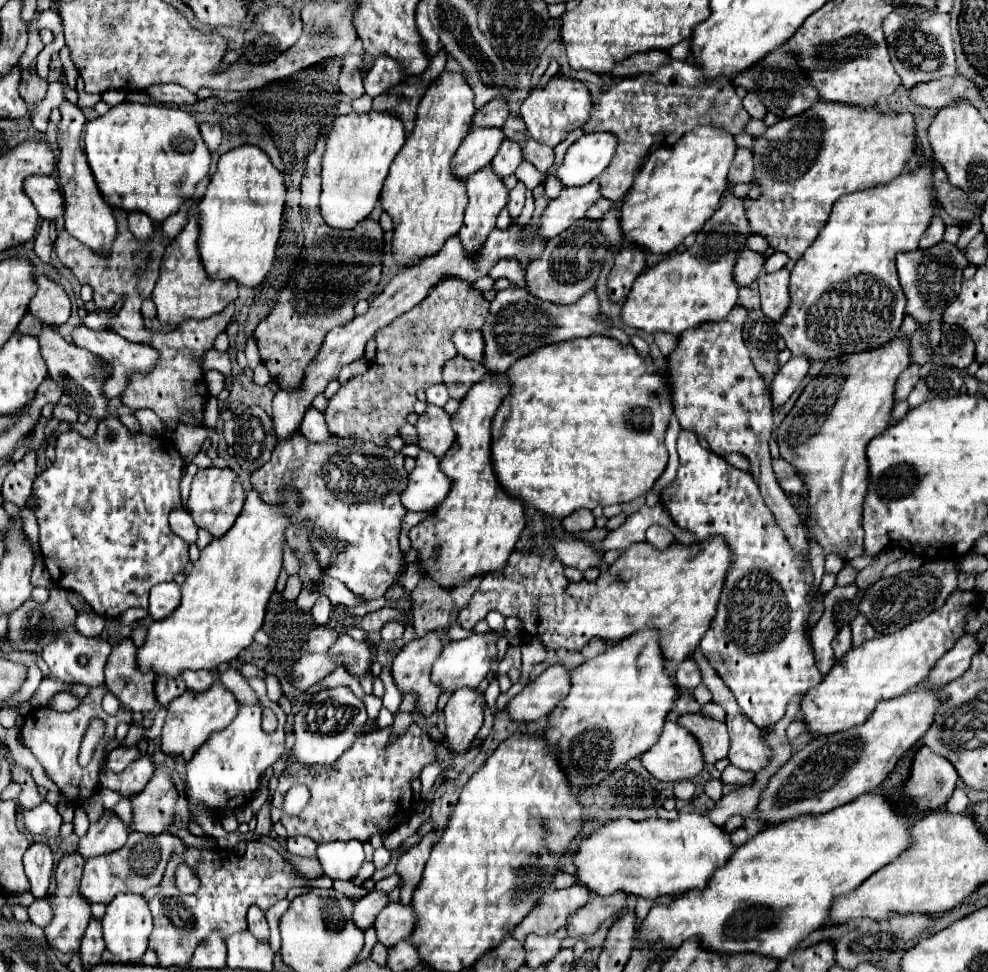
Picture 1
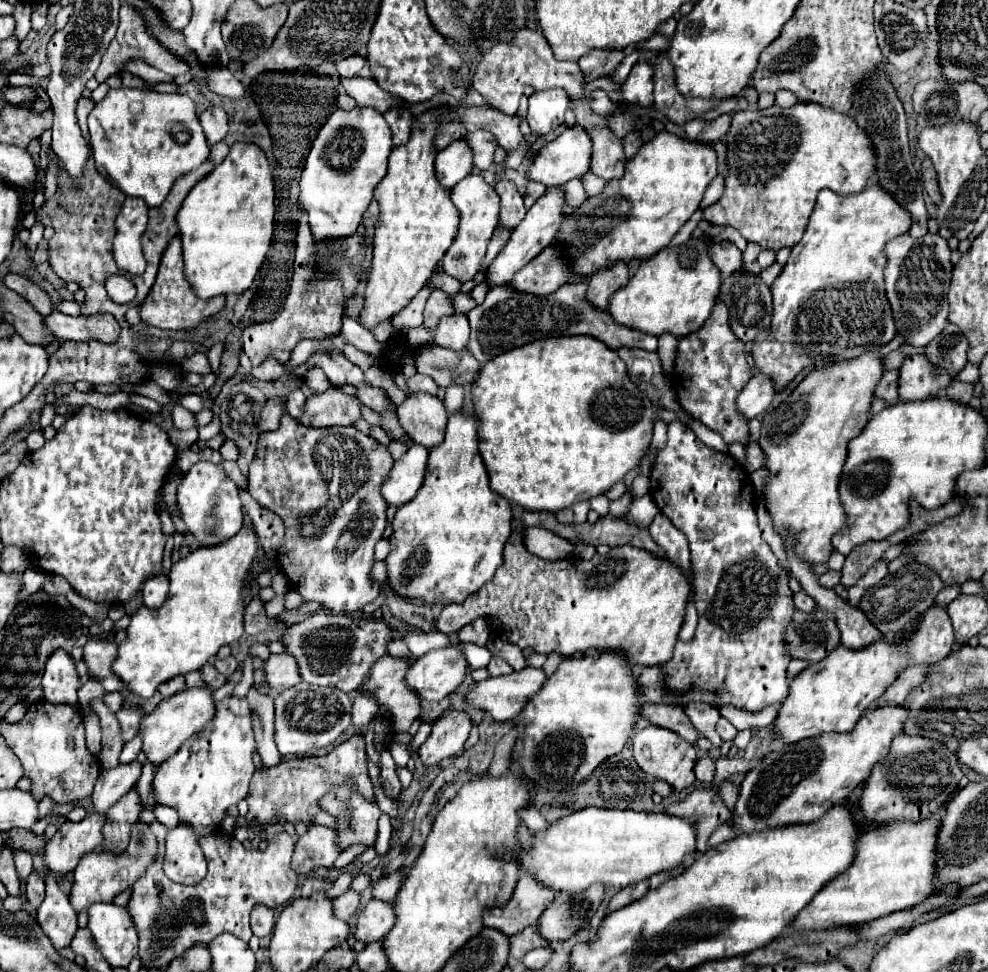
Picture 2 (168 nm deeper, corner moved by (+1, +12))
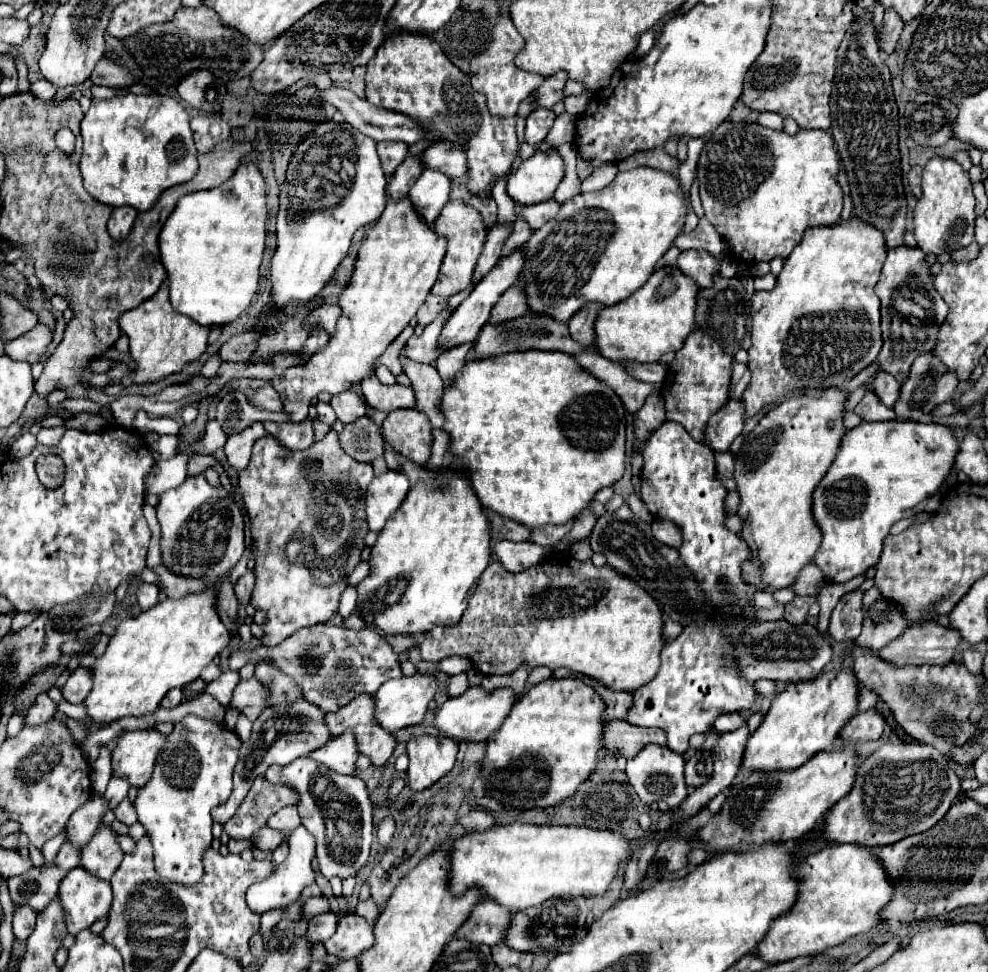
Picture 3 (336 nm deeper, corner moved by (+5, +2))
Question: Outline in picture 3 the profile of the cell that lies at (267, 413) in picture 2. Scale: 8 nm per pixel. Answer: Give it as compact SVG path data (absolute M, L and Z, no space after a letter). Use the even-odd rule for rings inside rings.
M253 423L251 427L247 427L245 431L241 433L233 433L229 435L223 451L227 455L227 461L233 469L245 469L247 463L249 463L249 455L251 455L251 447L255 443L255 439L263 437L265 435L265 429L263 429L263 423Z

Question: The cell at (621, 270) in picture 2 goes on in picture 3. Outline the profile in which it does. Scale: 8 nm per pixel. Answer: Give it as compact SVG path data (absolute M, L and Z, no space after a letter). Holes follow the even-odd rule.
M587 303L587 307L579 309L571 321L569 321L569 333L571 337L581 343L583 347L591 347L593 341L595 341L595 317L597 317L597 311L601 307L597 303Z

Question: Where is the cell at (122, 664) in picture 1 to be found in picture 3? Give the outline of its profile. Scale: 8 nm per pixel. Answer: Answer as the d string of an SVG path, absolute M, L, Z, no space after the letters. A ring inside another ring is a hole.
M77 667L75 671L71 671L67 683L61 687L61 693L65 701L81 703L87 697L89 689L91 689L91 671Z

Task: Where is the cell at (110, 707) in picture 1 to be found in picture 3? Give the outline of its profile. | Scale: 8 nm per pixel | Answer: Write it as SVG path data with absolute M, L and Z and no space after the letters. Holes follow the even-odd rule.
M39 695L35 699L33 707L29 707L25 711L23 721L25 721L25 725L43 725L43 723L47 723L47 721L53 719L55 711L57 711L57 705L47 695Z

